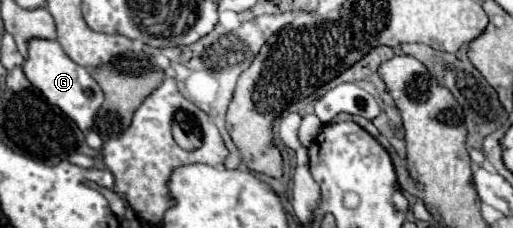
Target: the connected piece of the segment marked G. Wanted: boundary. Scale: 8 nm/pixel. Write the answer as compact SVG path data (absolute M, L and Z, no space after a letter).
M39 38L31 40L29 42L29 60L23 64L23 70L25 70L25 76L29 78L29 82L33 86L37 86L53 106L59 106L61 112L65 116L69 116L83 132L93 128L93 120L105 100L105 94L99 88L99 84L91 78L91 74L83 66L75 64L63 52L63 48L59 46L57 40L39 40Z

